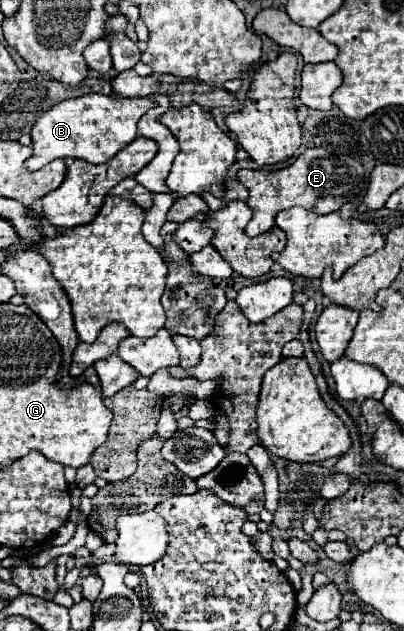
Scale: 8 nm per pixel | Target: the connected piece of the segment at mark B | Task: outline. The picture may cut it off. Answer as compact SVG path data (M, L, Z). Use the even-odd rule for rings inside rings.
M85 94L63 100L33 124L33 156L25 166L39 170L57 158L83 158L89 164L103 164L137 138L137 122L153 106L155 100L151 98L121 98L117 94Z

